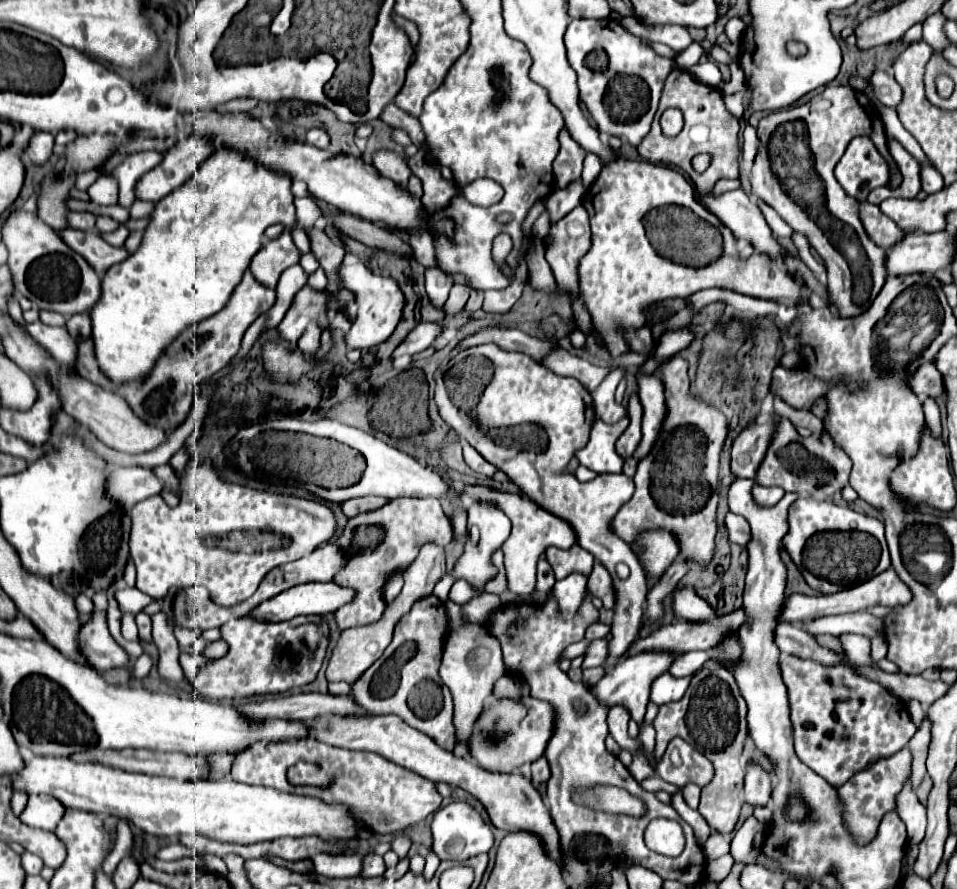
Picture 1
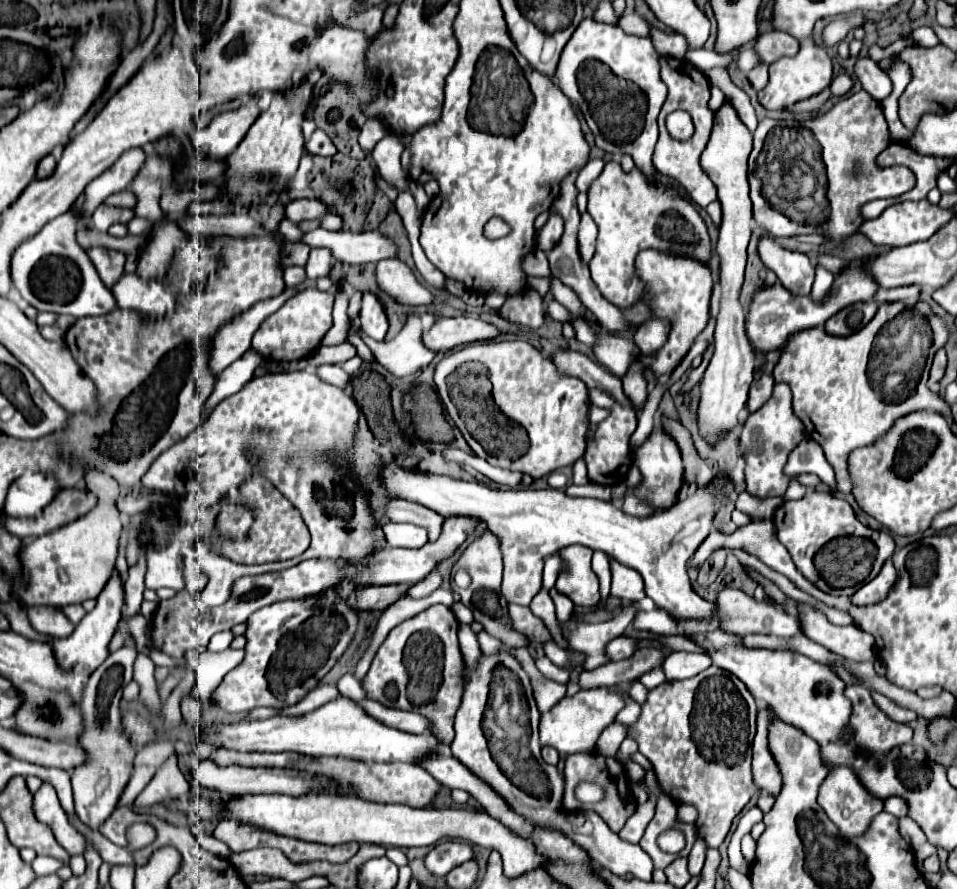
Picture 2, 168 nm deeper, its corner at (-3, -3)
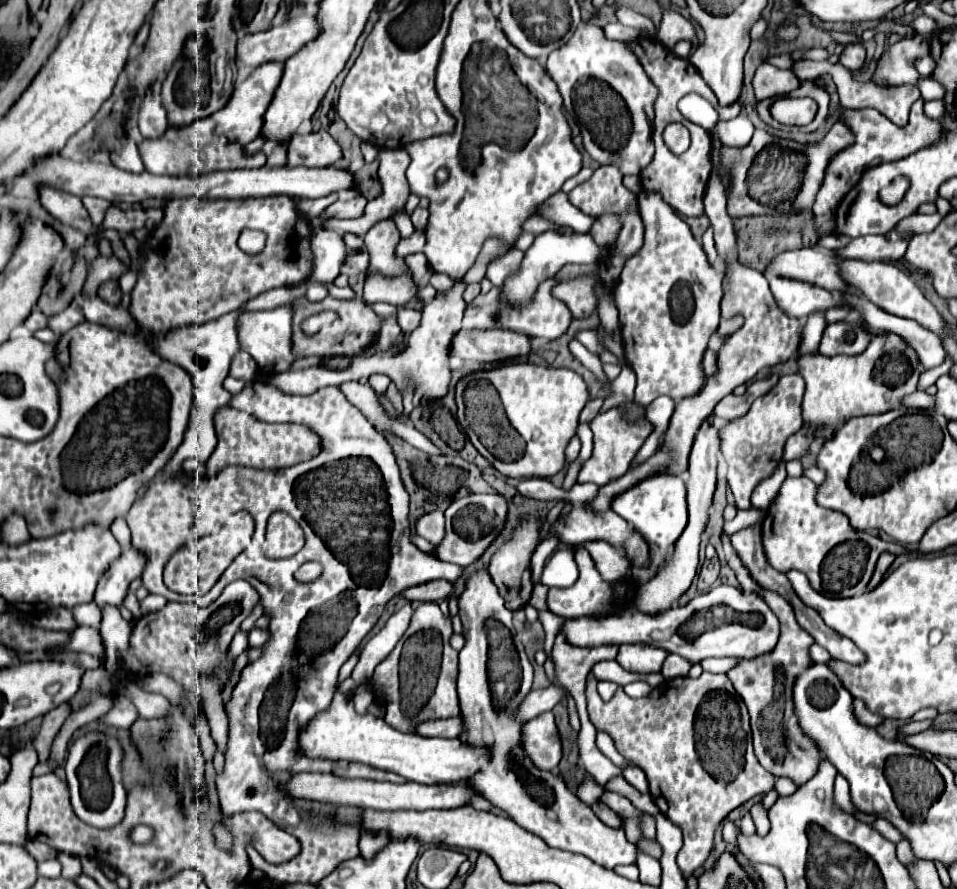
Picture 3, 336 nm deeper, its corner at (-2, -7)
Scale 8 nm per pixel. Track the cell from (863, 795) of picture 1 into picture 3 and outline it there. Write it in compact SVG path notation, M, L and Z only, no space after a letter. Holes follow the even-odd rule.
M837 775L835 779L835 803L847 813L853 813L855 809L851 803L851 795L849 795L849 783L841 775Z

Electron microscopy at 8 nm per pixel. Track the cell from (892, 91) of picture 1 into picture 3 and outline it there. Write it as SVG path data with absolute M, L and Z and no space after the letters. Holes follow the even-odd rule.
M847 43L839 55L839 63L845 69L861 69L865 63L865 49L859 43Z

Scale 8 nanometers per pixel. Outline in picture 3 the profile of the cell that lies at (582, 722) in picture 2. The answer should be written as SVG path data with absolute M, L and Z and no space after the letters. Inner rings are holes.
M585 773L585 781L579 787L579 791L577 791L579 799L583 803L587 803L587 805L593 805L593 803L597 803L597 799L601 797L601 793L603 793L603 787L597 785L597 781L589 773Z

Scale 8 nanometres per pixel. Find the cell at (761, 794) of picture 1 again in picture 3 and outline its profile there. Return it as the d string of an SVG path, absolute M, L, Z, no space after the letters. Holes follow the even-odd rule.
M731 551L731 555L729 555L729 567L735 571L735 575L741 583L741 589L745 593L757 591L759 595L765 597L767 605L773 609L773 613L781 621L781 637L779 637L777 647L771 653L767 653L763 657L749 659L749 661L739 661L727 673L727 677L733 683L733 689L737 691L737 695L741 695L743 703L749 709L753 747L755 747L755 755L757 755L759 763L775 777L789 777L797 785L803 785L805 781L809 781L817 773L817 767L823 759L823 753L817 747L817 743L813 743L813 739L809 739L801 731L801 727L797 723L797 715L793 711L793 683L797 681L797 675L801 675L801 671L807 671L813 665L813 659L809 657L809 647L815 641L809 639L809 635L805 635L805 631L799 627L791 605L781 595L761 589L749 577L749 571L743 567L743 563L735 551Z

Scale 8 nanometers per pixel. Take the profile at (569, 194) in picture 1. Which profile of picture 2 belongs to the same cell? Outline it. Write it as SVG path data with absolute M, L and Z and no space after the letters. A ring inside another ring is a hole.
M550 213L546 225L538 233L538 247L542 251L550 251L558 243L558 239L562 237L562 231L564 231L562 217L558 213Z

